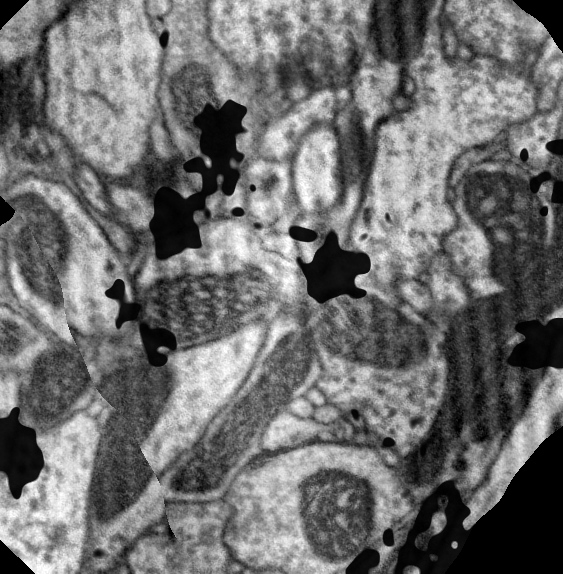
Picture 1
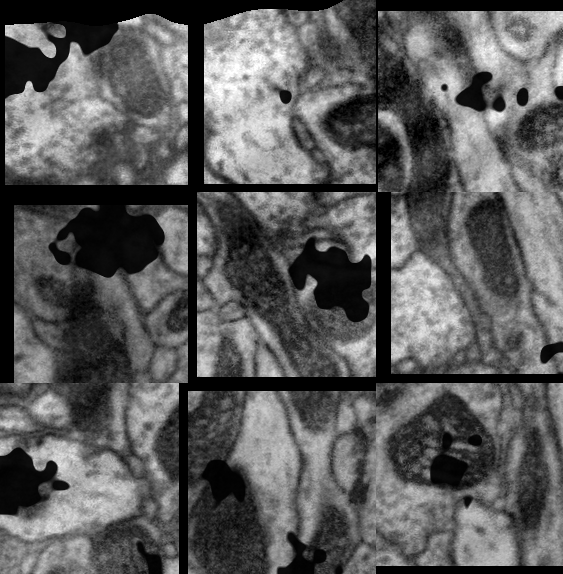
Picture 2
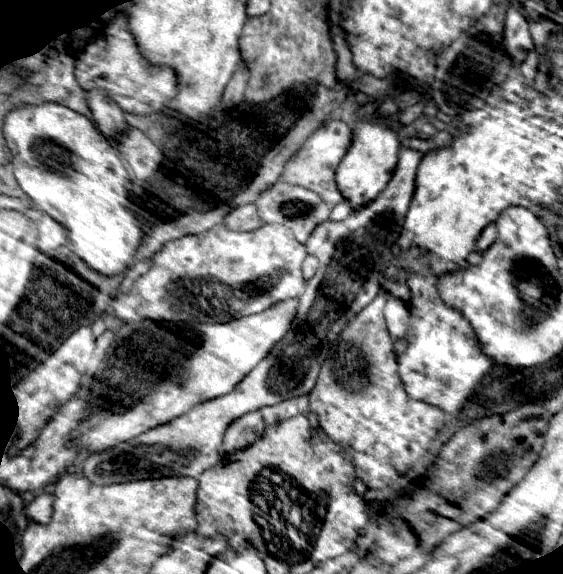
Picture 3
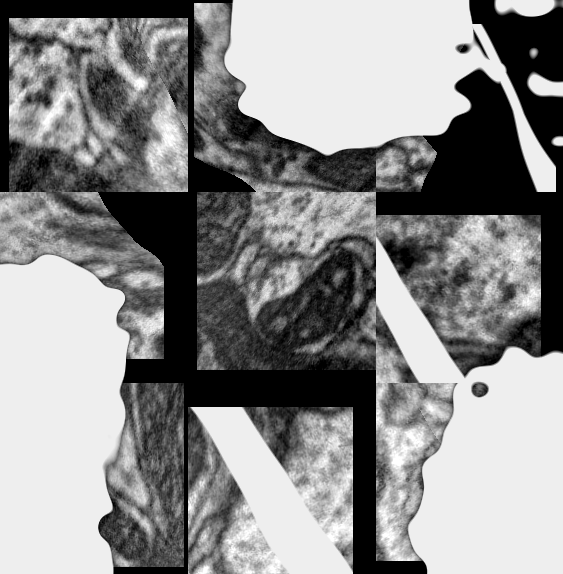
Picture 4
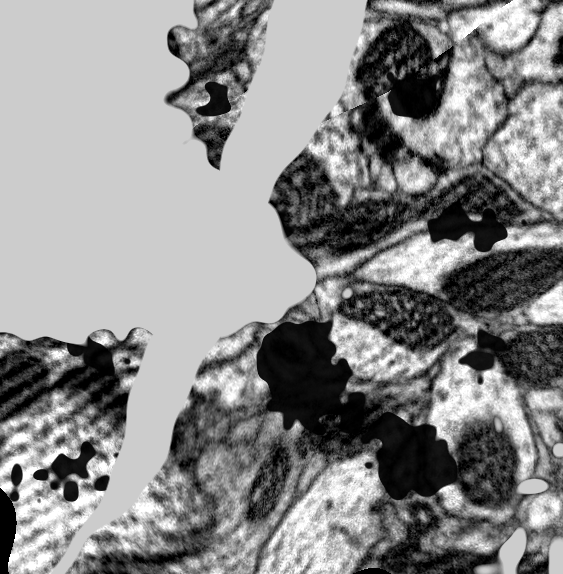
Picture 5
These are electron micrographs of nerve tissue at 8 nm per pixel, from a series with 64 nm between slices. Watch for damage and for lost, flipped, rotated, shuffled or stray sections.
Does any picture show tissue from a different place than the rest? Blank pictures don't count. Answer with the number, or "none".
none

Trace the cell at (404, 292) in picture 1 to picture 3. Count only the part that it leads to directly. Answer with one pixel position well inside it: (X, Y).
(395, 317)

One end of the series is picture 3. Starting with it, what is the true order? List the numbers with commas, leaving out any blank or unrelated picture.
3, 2, 5, 1, 4

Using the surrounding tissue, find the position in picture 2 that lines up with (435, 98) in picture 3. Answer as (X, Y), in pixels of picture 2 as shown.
(136, 120)

